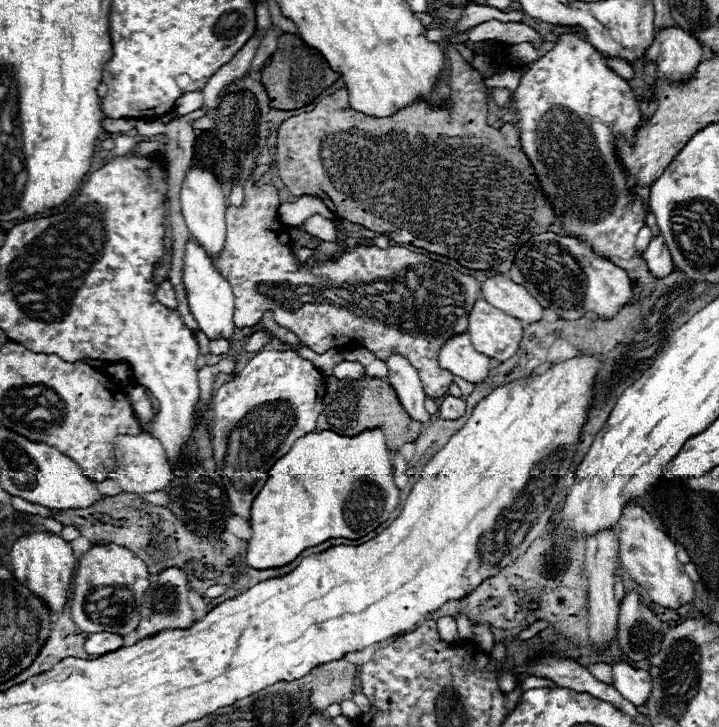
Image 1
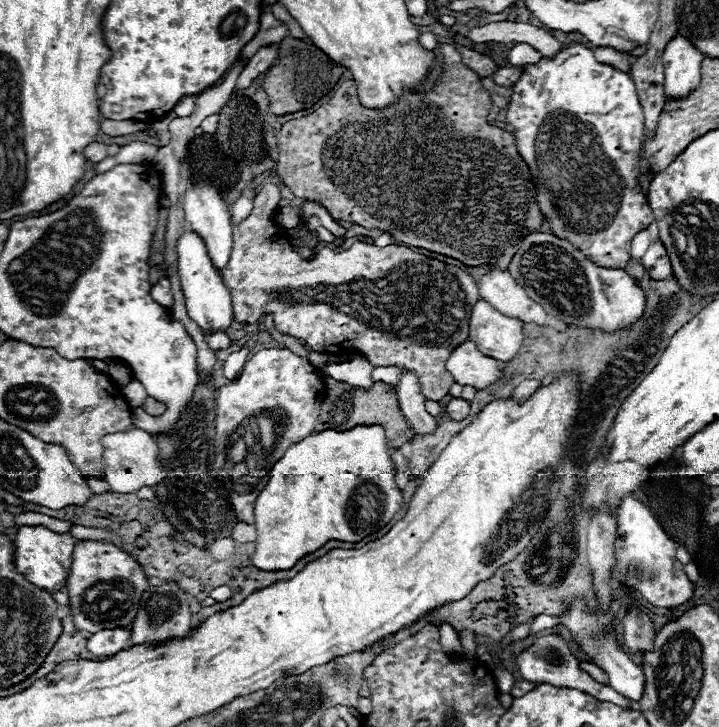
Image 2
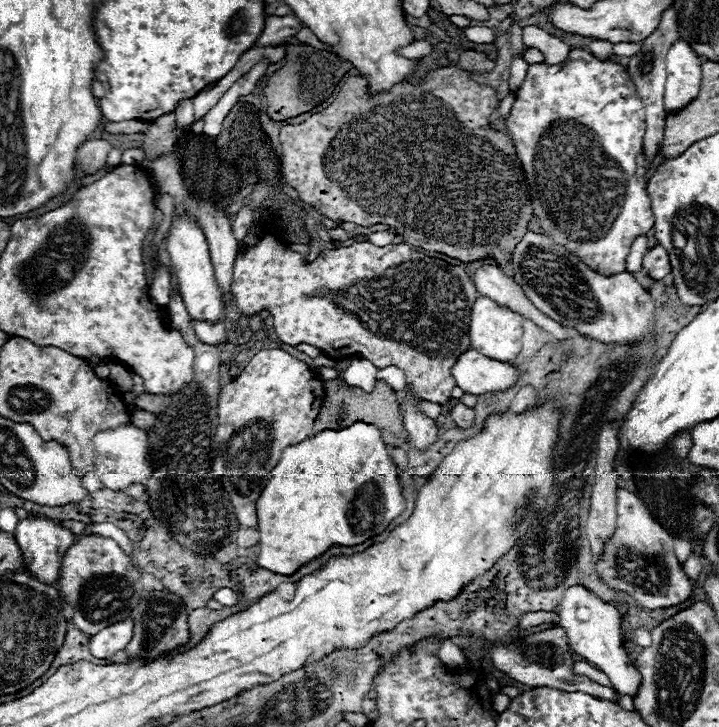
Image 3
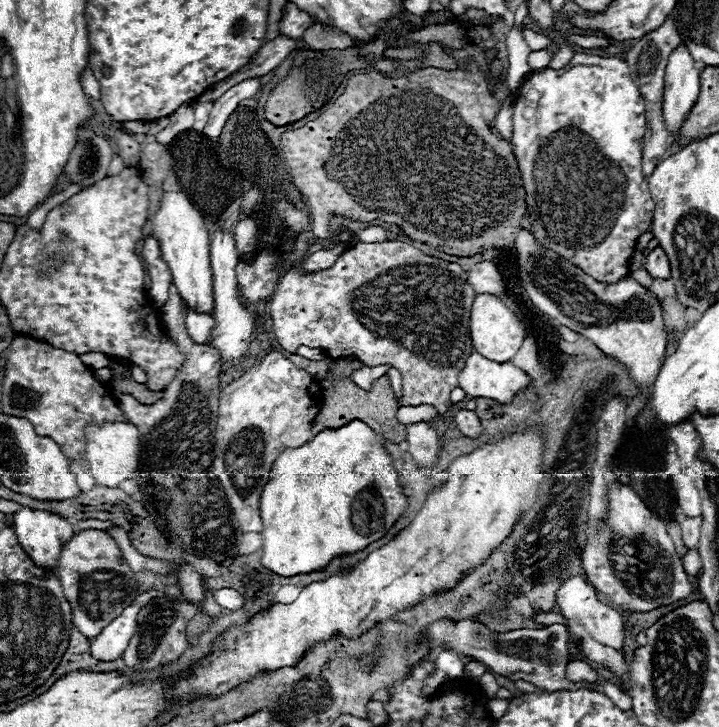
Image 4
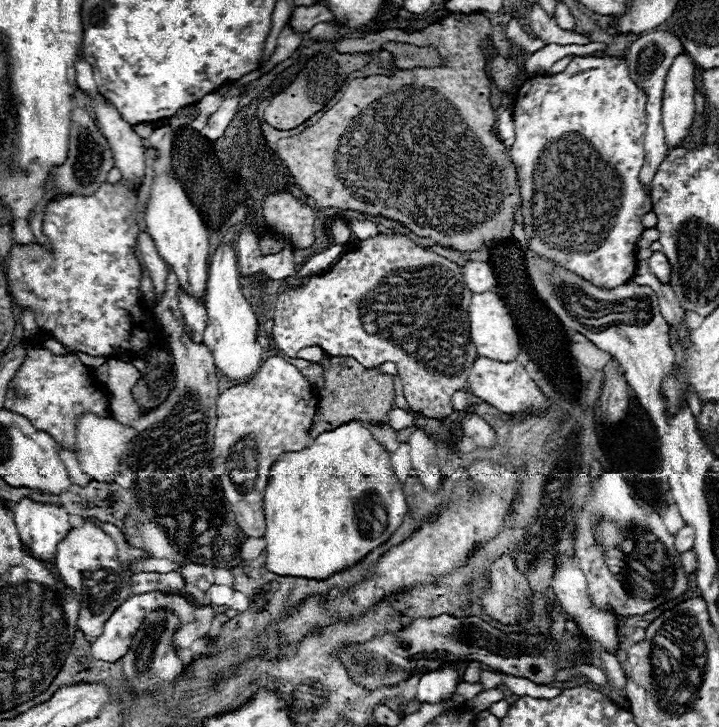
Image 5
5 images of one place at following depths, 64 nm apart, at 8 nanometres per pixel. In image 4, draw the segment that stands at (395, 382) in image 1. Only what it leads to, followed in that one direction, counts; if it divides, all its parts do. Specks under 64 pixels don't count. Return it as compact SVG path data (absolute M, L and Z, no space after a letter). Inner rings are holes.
M418 422L406 428L408 444L414 462L426 470L432 470L438 460L438 434L428 422Z

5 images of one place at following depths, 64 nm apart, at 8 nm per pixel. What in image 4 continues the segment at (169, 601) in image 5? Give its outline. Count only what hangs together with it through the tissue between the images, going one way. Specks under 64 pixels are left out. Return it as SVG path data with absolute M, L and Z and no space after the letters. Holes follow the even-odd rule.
M150 590L144 594L138 594L136 600L124 608L124 612L120 616L116 616L116 620L112 620L90 644L92 648L92 656L96 656L96 660L116 660L124 654L136 624L138 624L138 612L140 608L144 608L146 604L150 604L156 598L166 598L164 592L160 590Z

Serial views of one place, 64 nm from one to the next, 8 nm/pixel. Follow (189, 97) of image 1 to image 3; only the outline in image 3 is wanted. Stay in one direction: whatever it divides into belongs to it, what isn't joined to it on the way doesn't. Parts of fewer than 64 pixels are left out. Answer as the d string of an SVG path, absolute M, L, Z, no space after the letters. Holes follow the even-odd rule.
M182 100L180 104L178 104L178 108L174 110L174 114L176 114L176 126L190 126L192 122L194 122L194 104L192 104L192 100Z

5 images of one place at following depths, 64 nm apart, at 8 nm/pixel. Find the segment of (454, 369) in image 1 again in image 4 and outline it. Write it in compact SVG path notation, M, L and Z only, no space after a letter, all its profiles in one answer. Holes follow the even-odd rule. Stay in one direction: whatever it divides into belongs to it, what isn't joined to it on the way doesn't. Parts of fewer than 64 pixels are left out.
M474 352L460 374L460 388L468 396L490 398L500 404L510 404L516 392L530 386L530 376L512 362L494 362Z

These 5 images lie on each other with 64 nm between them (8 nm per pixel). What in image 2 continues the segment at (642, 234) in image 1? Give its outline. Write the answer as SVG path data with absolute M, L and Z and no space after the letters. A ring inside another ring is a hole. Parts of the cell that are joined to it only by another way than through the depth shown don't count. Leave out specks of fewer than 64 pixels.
M642 230L642 232L638 232L636 236L634 236L634 240L632 240L632 248L630 248L630 260L640 260L642 256L644 256L644 252L648 250L648 246L652 244L652 240L650 240L650 232L648 230Z

